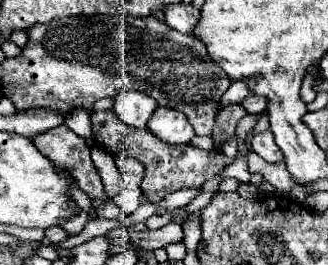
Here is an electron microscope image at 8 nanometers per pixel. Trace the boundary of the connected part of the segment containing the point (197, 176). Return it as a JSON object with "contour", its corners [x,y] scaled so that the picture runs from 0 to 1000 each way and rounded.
{"contour":[[[338,411],[338,457],[326,457],[320,419],[277,426],[277,472],[296,494],[296,555],[345,562],[338,585],[381,577],[436,615],[442,664],[430,709],[442,758],[454,758],[454,766],[485,766],[515,728],[546,721],[546,713],[613,713],[637,675],[668,668],[716,608],[662,562],[619,570],[588,547],[540,547],[540,555],[497,547],[497,532],[485,532],[454,487],[405,487],[393,472],[375,472],[375,457],[363,457],[363,442],[351,442],[345,411]]]}

